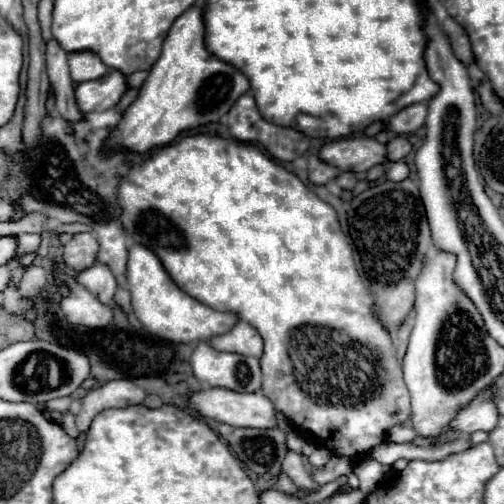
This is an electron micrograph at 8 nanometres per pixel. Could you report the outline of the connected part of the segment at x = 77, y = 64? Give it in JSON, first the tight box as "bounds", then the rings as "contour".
{"bounds":[69,52,107,82],"contour":[[[71,52],[69,54],[69,70],[73,82],[97,80],[107,74],[107,66],[93,52]]]}

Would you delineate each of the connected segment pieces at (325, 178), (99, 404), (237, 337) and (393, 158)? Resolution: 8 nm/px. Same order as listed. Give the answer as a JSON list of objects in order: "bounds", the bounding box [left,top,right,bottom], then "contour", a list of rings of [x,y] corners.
[{"bounds":[309,156,339,184],"contour":[[[309,156],[309,182],[327,184],[339,176],[339,170],[321,162],[317,156]]]},{"bounds":[77,380,145,432],"contour":[[[113,380],[107,384],[101,384],[99,388],[91,390],[83,398],[83,408],[77,414],[77,428],[79,432],[87,432],[91,420],[107,410],[107,408],[127,408],[133,404],[141,404],[145,400],[145,390],[135,386],[129,380]]]},{"bounds":[207,320,263,358],"contour":[[[239,320],[225,336],[213,336],[213,340],[207,340],[207,344],[223,352],[237,352],[255,358],[259,358],[263,352],[263,340],[259,332],[243,320]]]},{"bounds":[385,136,411,162],"contour":[[[397,136],[387,142],[387,156],[385,158],[389,162],[397,162],[397,160],[405,158],[409,152],[411,152],[411,144],[403,136]]]}]

